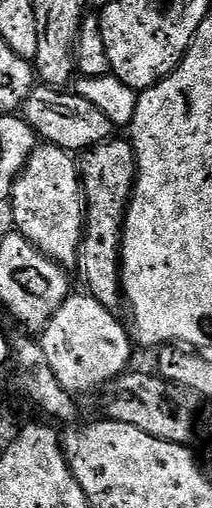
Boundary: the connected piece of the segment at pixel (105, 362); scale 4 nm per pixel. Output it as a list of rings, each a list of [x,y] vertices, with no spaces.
[[[83,291],[78,293],[67,298],[41,334],[41,344],[53,372],[61,387],[72,395],[102,390],[113,378],[128,372],[133,346],[128,330],[126,333],[122,323],[115,321],[116,314],[112,310],[105,308],[96,297]]]

